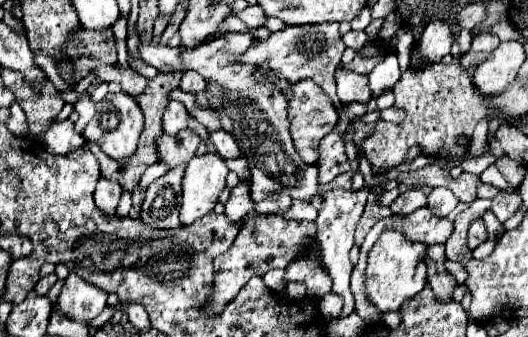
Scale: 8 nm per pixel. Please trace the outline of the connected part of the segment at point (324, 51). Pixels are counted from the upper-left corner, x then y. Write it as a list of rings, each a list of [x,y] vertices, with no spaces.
[[[313,24],[313,26],[287,26],[281,32],[273,32],[267,40],[253,40],[251,48],[243,54],[243,62],[247,64],[263,64],[269,62],[271,70],[279,74],[279,78],[285,78],[289,82],[299,82],[305,78],[315,80],[323,92],[333,100],[333,106],[337,112],[341,112],[343,102],[337,100],[335,92],[335,78],[333,72],[341,64],[345,44],[339,34],[339,24]]]

